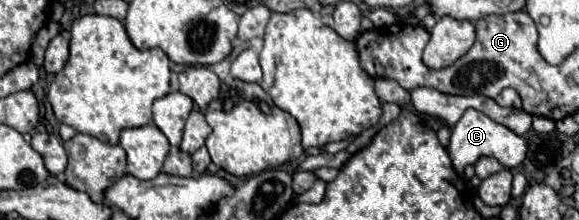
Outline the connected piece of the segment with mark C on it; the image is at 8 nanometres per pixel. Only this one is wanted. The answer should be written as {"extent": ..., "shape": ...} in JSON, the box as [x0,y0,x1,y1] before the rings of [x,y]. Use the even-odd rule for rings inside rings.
{"extent":[447,109,527,175],"shape":[[[467,109],[451,133],[451,141],[449,141],[447,151],[449,151],[449,157],[451,157],[455,171],[461,175],[467,165],[475,165],[481,157],[495,157],[507,169],[519,167],[526,157],[527,143],[523,137],[515,135],[507,127],[491,121],[485,113],[475,111],[475,109]]]}

